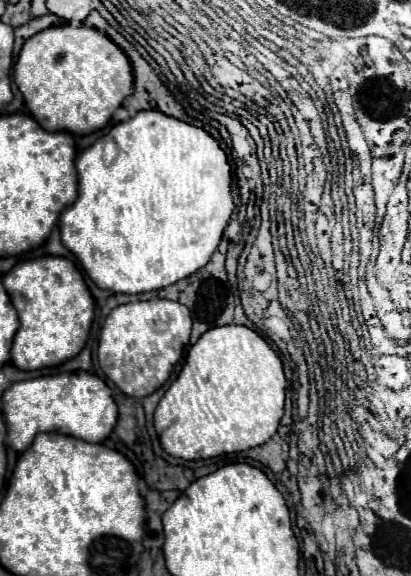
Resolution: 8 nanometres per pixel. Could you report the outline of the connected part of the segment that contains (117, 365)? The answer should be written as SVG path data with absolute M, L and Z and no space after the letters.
M149 299L115 307L101 329L97 359L101 371L129 397L147 397L167 383L191 337L191 313L169 299Z

